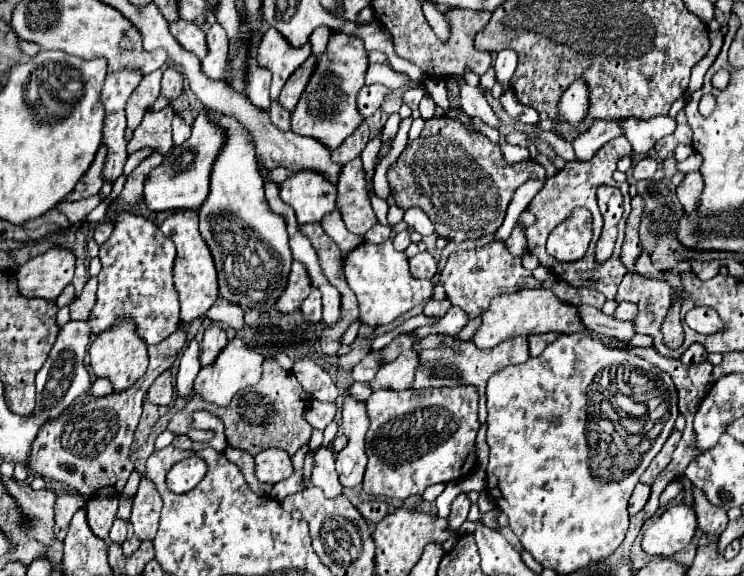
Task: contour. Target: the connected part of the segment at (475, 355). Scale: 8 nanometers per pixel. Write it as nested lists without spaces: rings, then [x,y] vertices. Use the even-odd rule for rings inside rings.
[[[512,337],[498,347],[492,349],[478,349],[469,341],[458,340],[458,344],[452,347],[436,347],[436,349],[424,349],[420,353],[424,359],[422,365],[416,369],[416,379],[412,383],[414,389],[428,389],[428,387],[456,387],[456,385],[476,385],[480,391],[480,423],[486,423],[486,381],[498,373],[500,369],[516,363],[524,363],[528,353],[528,337]]]

